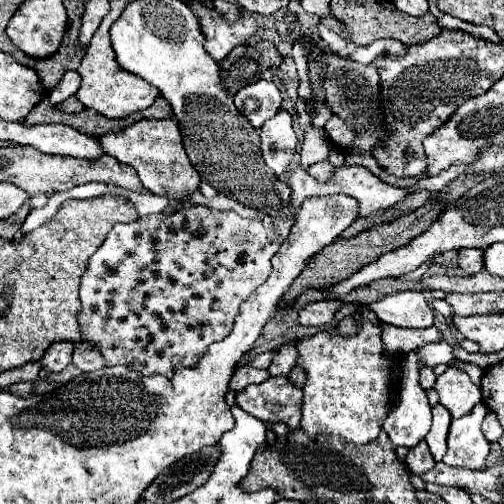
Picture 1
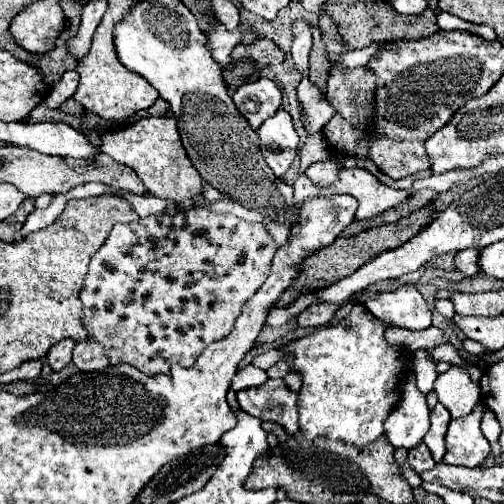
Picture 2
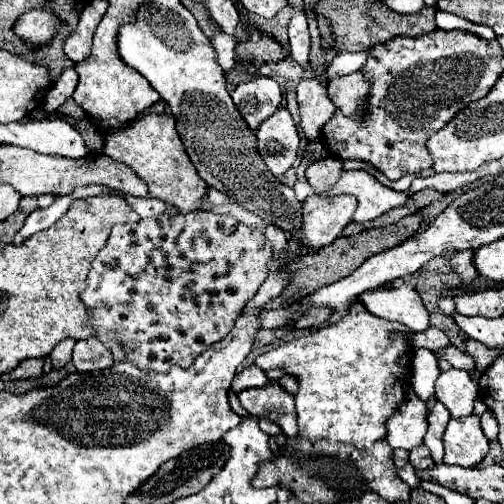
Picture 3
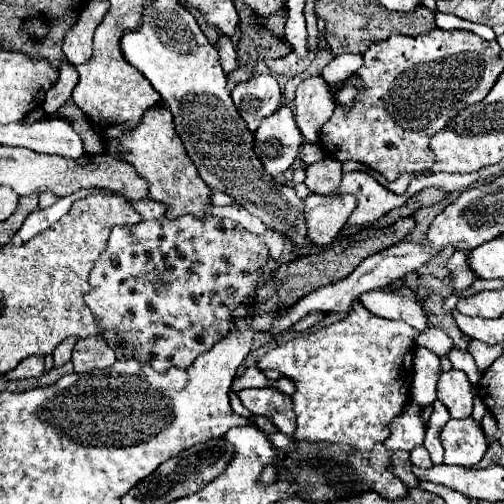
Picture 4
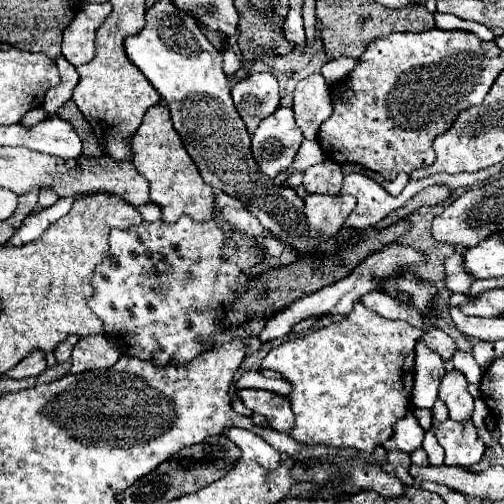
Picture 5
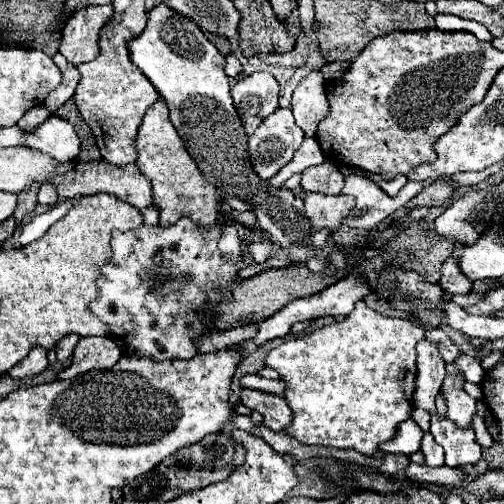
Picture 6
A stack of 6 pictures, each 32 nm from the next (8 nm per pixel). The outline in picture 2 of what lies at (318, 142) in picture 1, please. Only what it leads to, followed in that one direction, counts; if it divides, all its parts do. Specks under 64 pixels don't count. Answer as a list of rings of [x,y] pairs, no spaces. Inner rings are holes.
[[[322,133],[309,135],[304,146],[300,150],[300,172],[305,170],[314,162],[324,161],[330,157],[330,148]]]

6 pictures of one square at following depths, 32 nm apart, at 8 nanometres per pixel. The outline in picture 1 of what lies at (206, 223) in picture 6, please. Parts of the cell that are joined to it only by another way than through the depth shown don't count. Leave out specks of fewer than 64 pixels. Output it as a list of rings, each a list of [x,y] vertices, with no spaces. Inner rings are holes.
[[[174,116],[164,120],[140,120],[120,132],[108,132],[100,136],[100,144],[106,154],[112,154],[118,162],[132,166],[138,172],[144,188],[154,194],[168,194],[172,200],[184,200],[200,188],[202,178],[184,152],[182,136]]]

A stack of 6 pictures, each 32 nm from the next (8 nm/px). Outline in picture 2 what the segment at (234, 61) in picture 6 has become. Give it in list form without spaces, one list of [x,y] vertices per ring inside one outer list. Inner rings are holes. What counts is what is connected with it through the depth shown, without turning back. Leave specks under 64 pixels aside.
[[[214,22],[212,30],[210,30],[210,36],[208,36],[208,48],[212,50],[212,56],[218,60],[218,64],[222,68],[228,68],[232,64],[232,50],[236,44],[242,42],[242,34],[250,30],[250,28],[236,28],[234,34],[230,34],[222,24]]]

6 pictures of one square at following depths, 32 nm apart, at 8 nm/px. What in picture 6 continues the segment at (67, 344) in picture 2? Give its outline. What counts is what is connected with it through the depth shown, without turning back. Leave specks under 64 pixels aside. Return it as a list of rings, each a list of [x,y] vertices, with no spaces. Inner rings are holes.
[[[68,334],[68,336],[64,336],[64,338],[56,344],[56,356],[58,356],[60,362],[66,362],[66,360],[72,356],[72,352],[74,352],[78,340],[80,340],[80,336]]]

